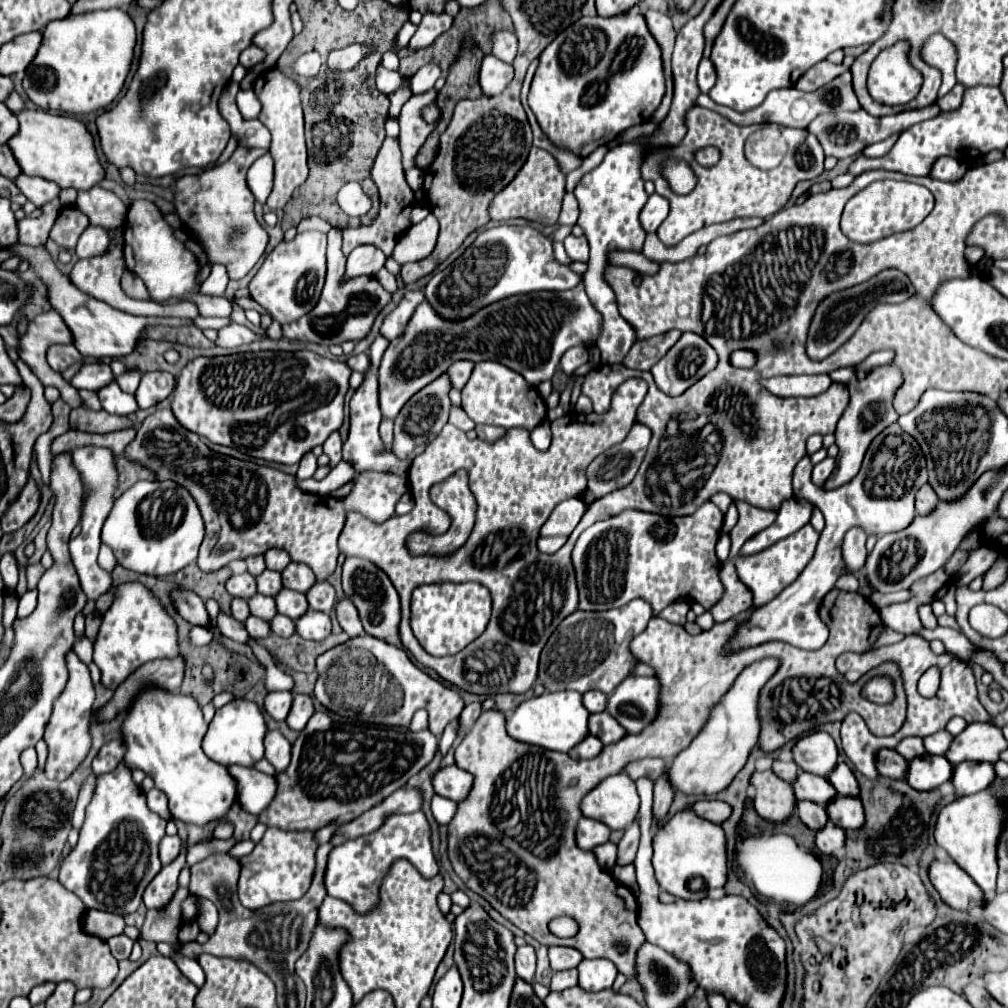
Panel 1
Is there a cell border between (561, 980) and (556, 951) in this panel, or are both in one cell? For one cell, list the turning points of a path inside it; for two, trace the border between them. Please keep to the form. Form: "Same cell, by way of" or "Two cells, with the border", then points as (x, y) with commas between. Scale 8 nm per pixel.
Two cells, with the border (554, 971), (560, 972), (563, 970), (570, 970), (576, 968)

